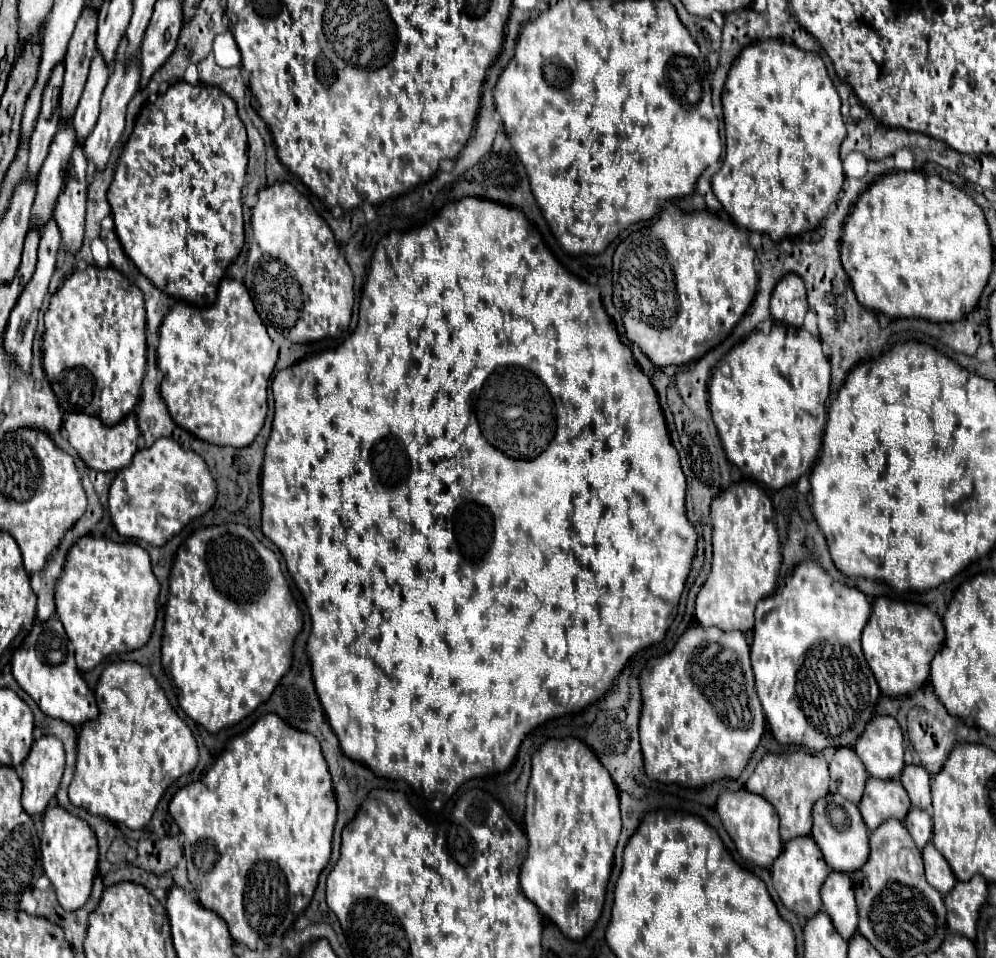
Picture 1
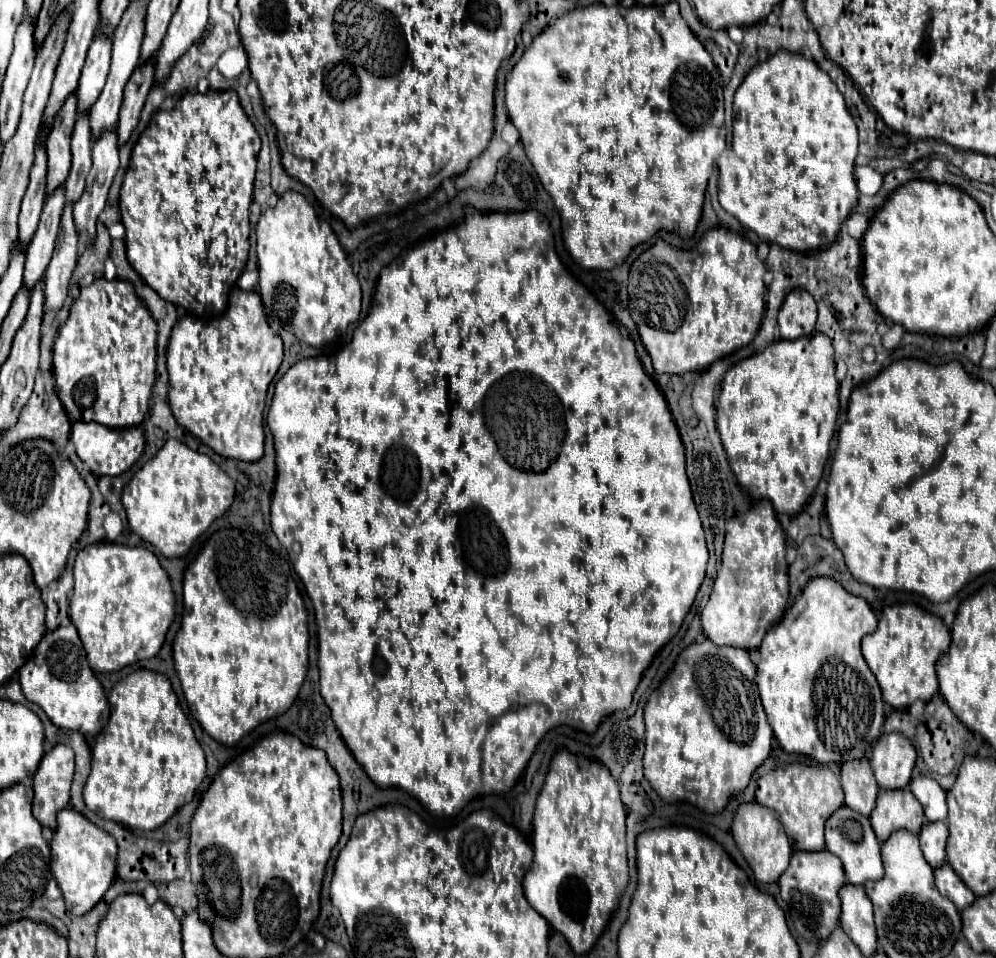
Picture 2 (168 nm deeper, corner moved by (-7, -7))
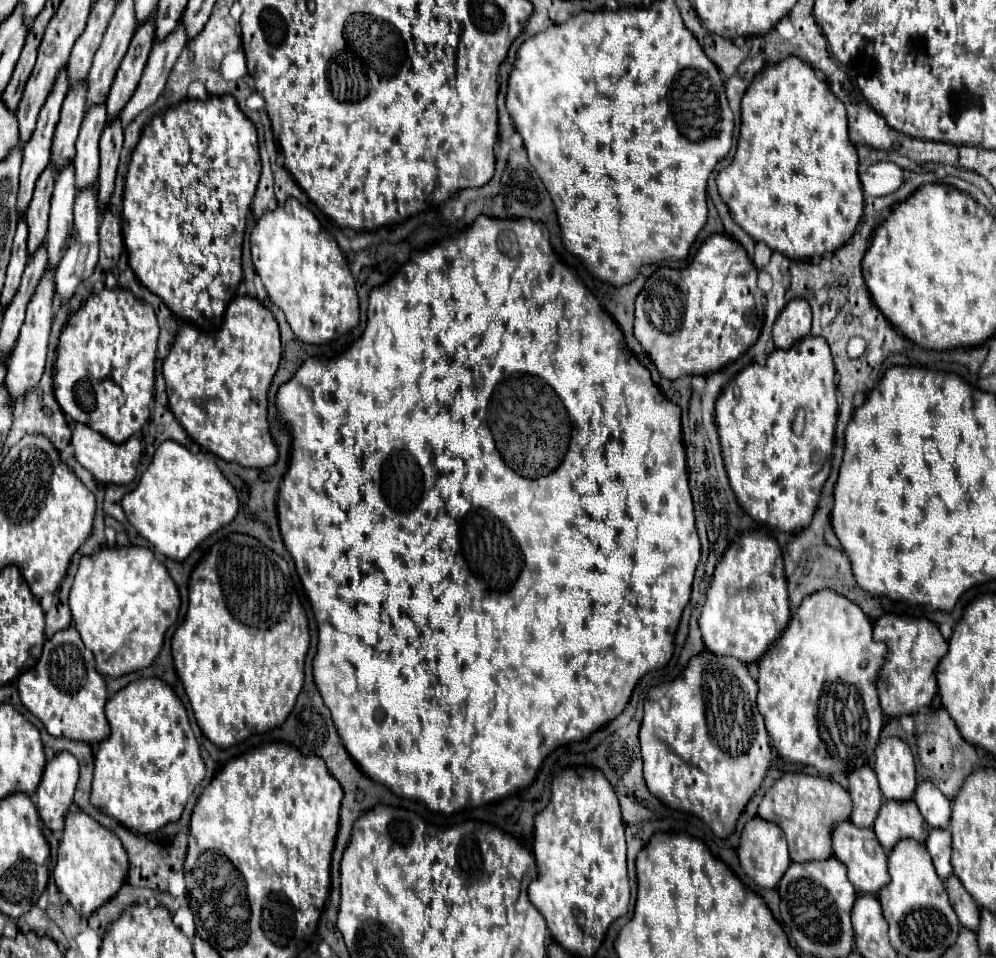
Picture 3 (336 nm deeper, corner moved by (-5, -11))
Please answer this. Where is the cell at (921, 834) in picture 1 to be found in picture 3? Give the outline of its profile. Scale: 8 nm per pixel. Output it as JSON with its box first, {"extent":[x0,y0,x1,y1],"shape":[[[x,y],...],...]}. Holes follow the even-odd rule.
{"extent":[925,830,953,880],"shape":[[[931,830],[925,846],[933,858],[939,878],[947,880],[949,874],[953,872],[953,868],[951,868],[951,832],[949,830]]]}

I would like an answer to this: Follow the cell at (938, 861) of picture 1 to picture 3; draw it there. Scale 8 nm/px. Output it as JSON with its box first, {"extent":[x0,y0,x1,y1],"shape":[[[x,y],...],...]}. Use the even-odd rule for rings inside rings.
{"extent":[945,874,979,930],"shape":[[[951,874],[945,880],[947,892],[949,892],[949,900],[951,906],[955,910],[955,914],[959,916],[959,922],[967,928],[967,930],[977,930],[979,928],[979,906],[973,902],[973,898],[967,894],[967,890],[963,888],[963,884],[959,882],[959,878],[955,874]]]}

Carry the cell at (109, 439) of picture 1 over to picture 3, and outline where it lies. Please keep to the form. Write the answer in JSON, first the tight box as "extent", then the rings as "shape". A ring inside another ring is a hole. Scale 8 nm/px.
{"extent":[71,424,141,484],"shape":[[[77,424],[75,430],[73,430],[73,440],[71,440],[73,448],[75,448],[75,458],[77,462],[89,470],[93,474],[93,478],[101,484],[129,484],[135,480],[135,474],[137,474],[137,464],[139,464],[139,458],[141,458],[141,440],[131,436],[127,442],[121,442],[121,444],[115,444],[111,442],[109,438],[105,438],[103,434],[91,430],[89,426],[83,426],[83,424]]]}

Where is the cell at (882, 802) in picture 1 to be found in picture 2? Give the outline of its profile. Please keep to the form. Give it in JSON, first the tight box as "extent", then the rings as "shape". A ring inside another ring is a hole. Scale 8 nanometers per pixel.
{"extent":[869,788,925,842],"shape":[[[907,788],[879,790],[877,806],[869,816],[869,820],[879,842],[885,842],[895,830],[901,828],[909,832],[921,830],[925,814],[921,814],[921,804],[917,802],[917,798],[913,798],[913,794],[909,794]]]}

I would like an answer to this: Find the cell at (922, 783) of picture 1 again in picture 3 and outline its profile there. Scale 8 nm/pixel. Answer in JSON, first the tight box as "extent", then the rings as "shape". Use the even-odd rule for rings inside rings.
{"extent":[913,780,951,828],"shape":[[[929,780],[917,784],[913,800],[919,806],[919,812],[931,828],[947,828],[951,820],[951,802],[949,798]]]}

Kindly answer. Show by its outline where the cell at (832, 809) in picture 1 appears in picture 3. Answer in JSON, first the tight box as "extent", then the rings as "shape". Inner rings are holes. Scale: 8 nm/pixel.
{"extent":[833,820,891,894],"shape":[[[849,820],[837,824],[833,828],[833,856],[847,866],[849,880],[859,894],[877,894],[891,880],[887,872],[887,854],[879,846],[871,828],[857,828]]]}

